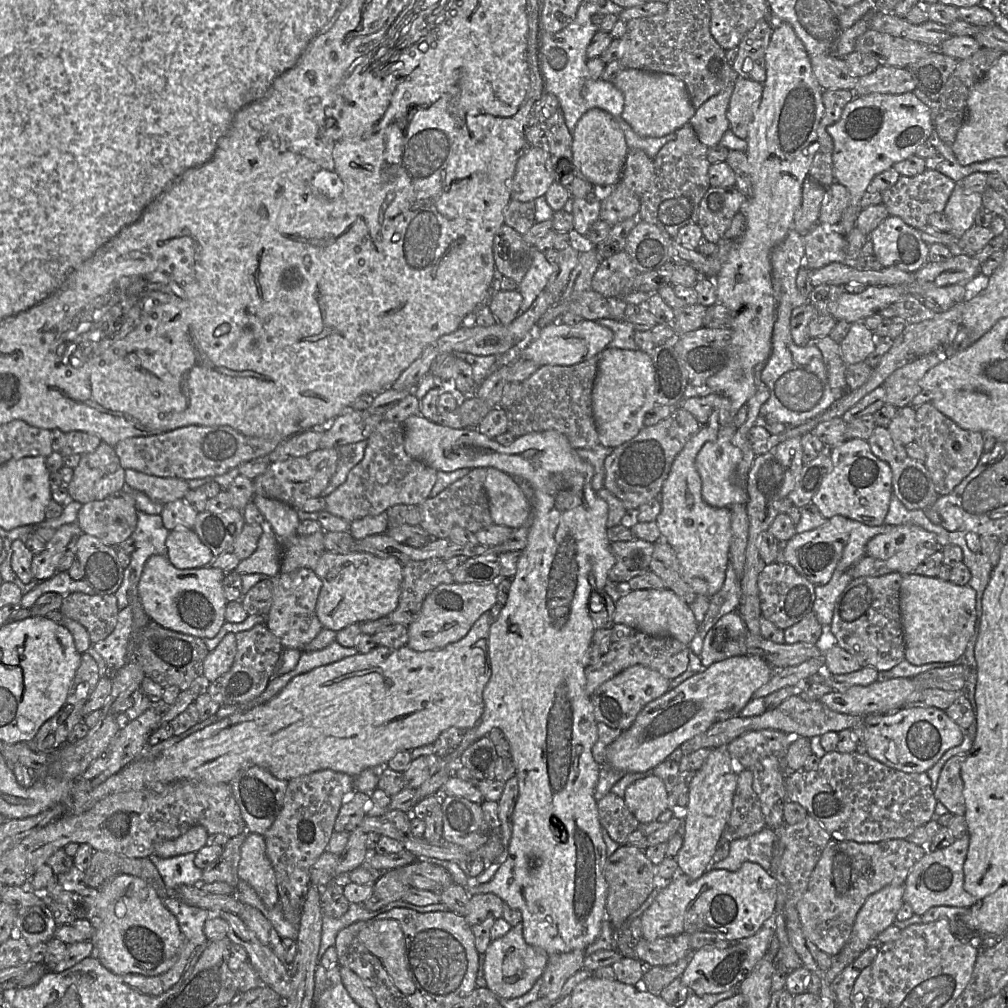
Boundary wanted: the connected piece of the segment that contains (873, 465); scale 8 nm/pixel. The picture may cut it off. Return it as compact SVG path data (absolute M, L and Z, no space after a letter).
M854 438L831 448L832 469L823 478L811 499L826 519L841 515L868 526L880 526L887 515L892 496L892 470L876 457L866 440Z

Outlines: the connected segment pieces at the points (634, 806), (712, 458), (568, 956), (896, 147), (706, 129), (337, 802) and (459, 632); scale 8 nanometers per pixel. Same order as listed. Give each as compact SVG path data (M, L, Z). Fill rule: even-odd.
M654 774L629 785L624 800L628 809L643 824L653 822L668 809L668 793L665 784Z
M734 425L720 426L717 438L706 442L695 459L695 466L701 478L702 498L715 508L730 508L733 504L745 504L748 501L746 485L739 484L737 467L741 461L741 451L732 444L737 428Z
M585 949L549 955L541 976L542 985L539 997L546 997L551 993L559 993L564 983L583 968L584 958Z
M913 92L854 97L844 107L840 118L827 127L833 139L834 180L845 186L850 195L848 207L836 226L843 236L856 226L862 209L860 200L870 189L873 178L914 155L917 148L927 141L931 131L930 109Z
M730 84L696 109L689 120L699 141L708 148L719 144L724 133L730 128L726 112L735 84Z
M324 769L288 781L282 807L263 835L266 854L275 873L278 902L283 916L297 928L303 898L310 885L309 869L327 849L339 810L355 791L354 778L342 772Z
M498 583L440 584L424 599L417 618L407 626L407 646L415 651L442 648L463 638L473 623L497 603Z

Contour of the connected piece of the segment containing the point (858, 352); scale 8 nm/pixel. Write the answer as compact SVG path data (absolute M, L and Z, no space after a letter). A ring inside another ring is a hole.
M862 321L852 323L846 337L840 342L840 354L846 365L866 361L875 350L877 337Z

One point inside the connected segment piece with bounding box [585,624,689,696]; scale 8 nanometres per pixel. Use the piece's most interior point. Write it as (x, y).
(668, 656)

